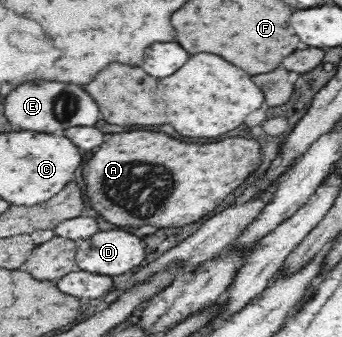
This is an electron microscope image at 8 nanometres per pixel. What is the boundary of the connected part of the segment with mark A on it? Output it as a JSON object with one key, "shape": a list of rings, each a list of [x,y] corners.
{"shape":[[[127,131],[117,133],[105,141],[83,167],[83,180],[86,185],[87,199],[107,223],[119,228],[133,230],[141,225],[181,227],[199,221],[207,213],[215,211],[225,197],[229,197],[254,171],[259,169],[261,160],[260,147],[253,139],[231,137],[221,143],[211,145],[187,145],[177,139],[171,139],[163,133],[151,131]]]}

